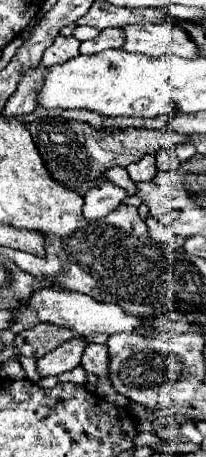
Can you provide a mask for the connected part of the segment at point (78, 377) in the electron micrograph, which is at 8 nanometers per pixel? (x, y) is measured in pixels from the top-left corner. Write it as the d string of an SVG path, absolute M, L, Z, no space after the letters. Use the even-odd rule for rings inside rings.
M80 365L74 368L73 370L67 371L58 376L58 383L67 383L67 382L84 385L86 382L85 369Z

